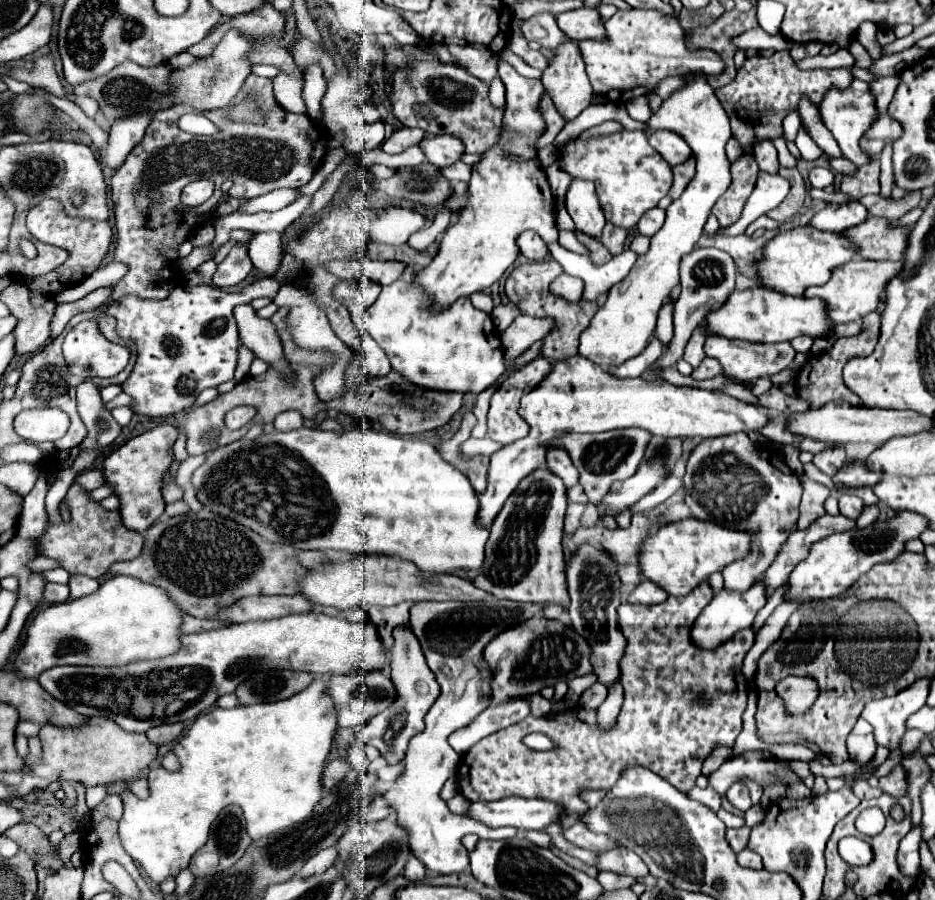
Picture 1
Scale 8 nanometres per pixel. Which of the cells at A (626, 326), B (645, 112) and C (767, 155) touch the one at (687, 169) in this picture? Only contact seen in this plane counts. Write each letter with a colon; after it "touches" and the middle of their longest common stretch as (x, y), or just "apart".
A: touches (690, 180)
B: apart
C: apart

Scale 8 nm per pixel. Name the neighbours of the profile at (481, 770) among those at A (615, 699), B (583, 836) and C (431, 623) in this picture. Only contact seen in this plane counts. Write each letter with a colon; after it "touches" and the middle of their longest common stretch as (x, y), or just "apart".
A: touches (618, 712)
B: touches (570, 826)
C: touches (457, 765)

